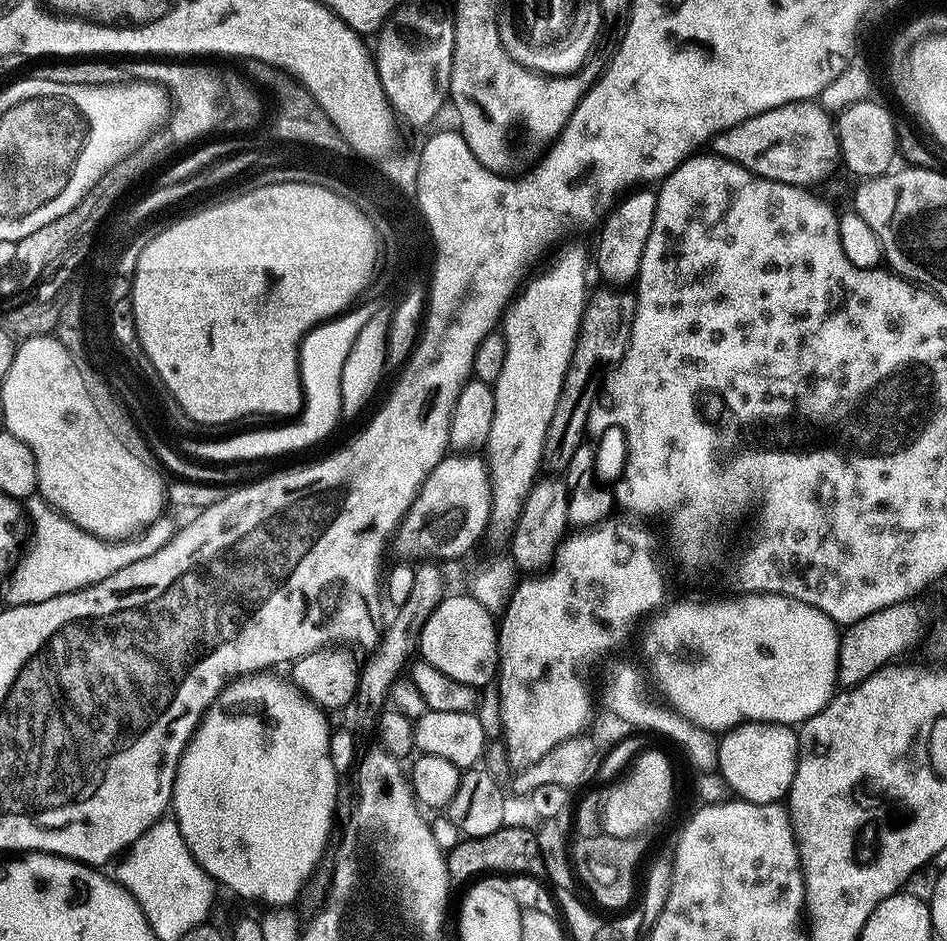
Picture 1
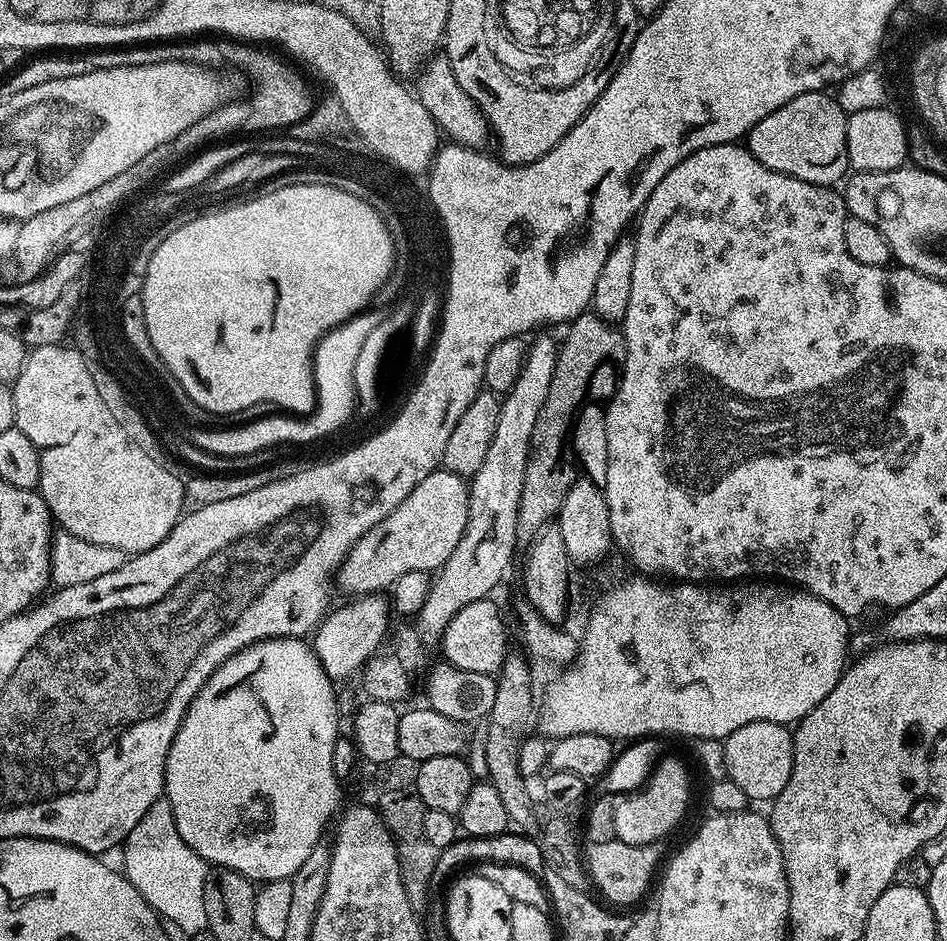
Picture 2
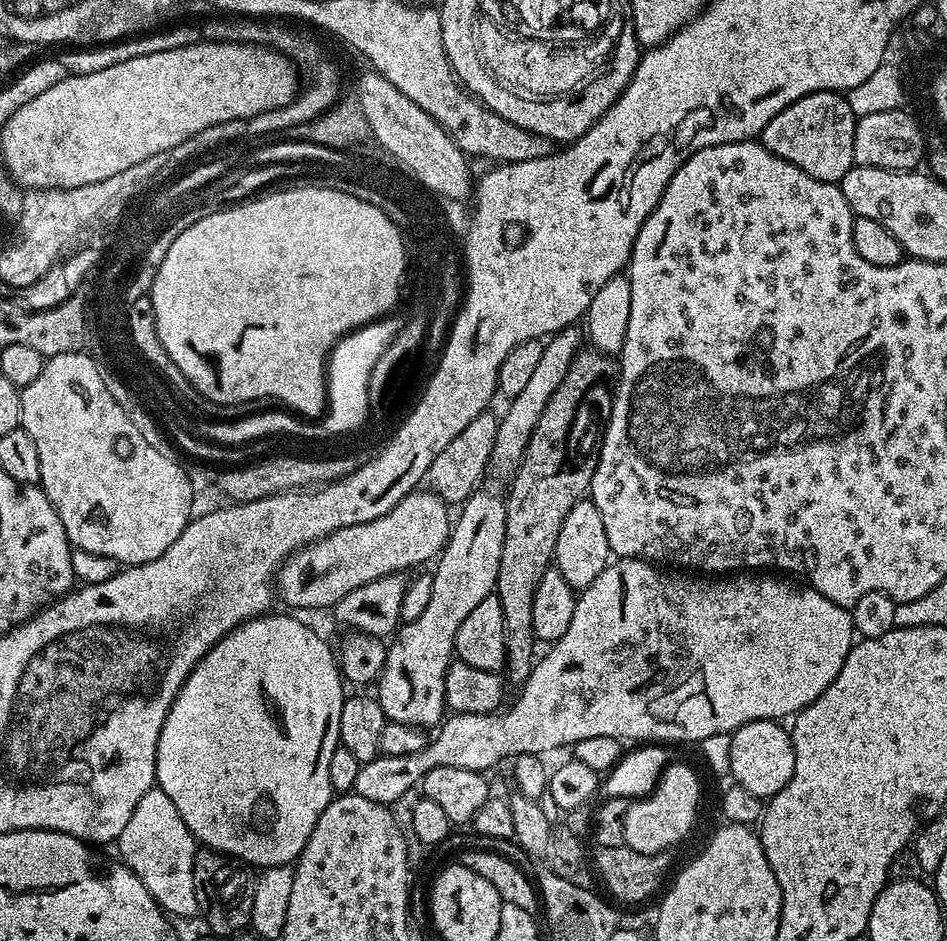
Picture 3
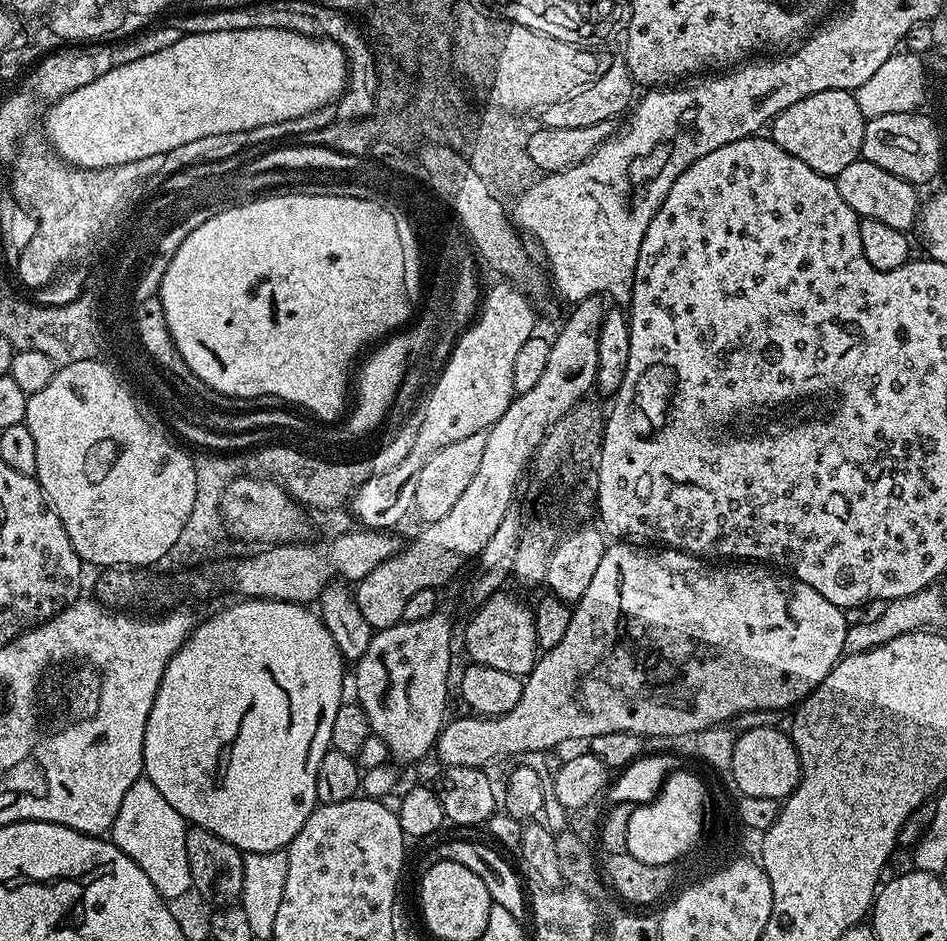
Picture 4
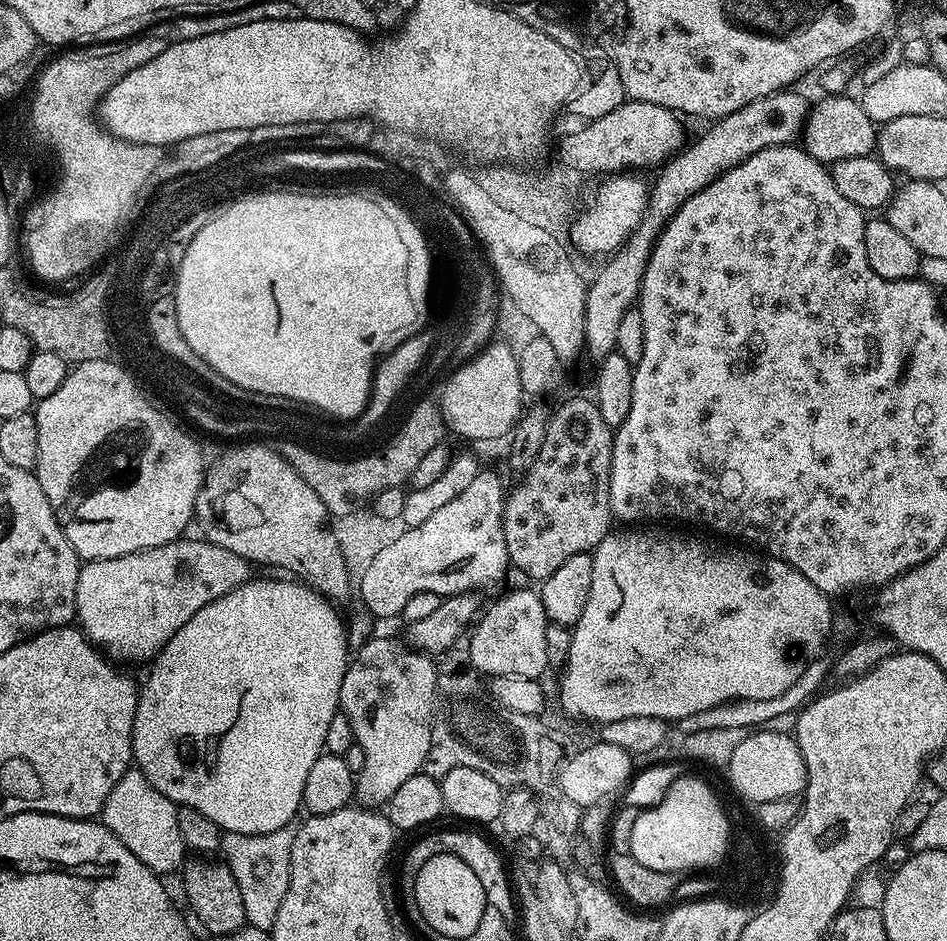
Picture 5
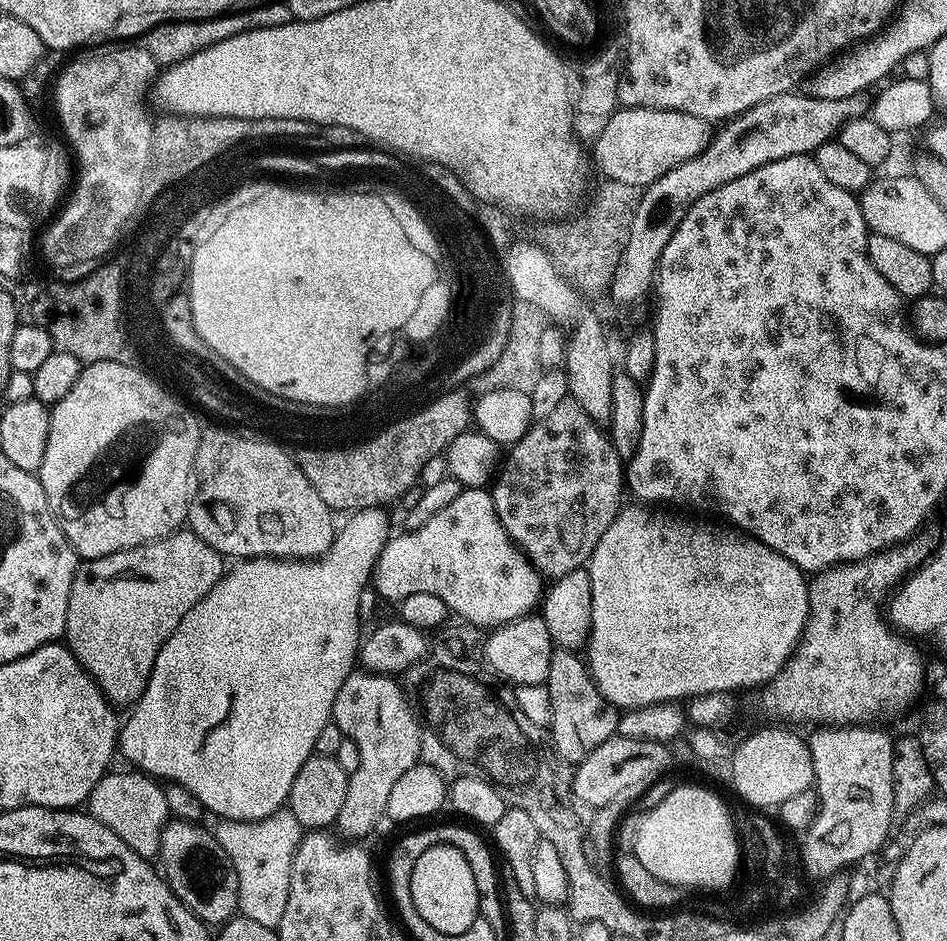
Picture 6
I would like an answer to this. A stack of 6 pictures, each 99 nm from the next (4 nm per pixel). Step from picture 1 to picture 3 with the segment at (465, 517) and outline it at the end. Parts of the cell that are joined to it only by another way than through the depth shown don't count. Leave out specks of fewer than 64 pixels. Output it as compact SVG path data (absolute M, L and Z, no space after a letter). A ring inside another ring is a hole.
M417 490L402 498L402 502L395 504L389 512L382 514L382 518L374 518L365 524L346 526L337 532L331 532L329 536L292 553L280 567L274 581L279 599L281 596L292 608L331 609L342 598L346 598L350 590L358 590L358 586L366 586L366 582L374 582L374 578L404 574L407 573L407 568L419 569L424 566L419 564L424 564L427 560L435 561L448 543L448 533L452 530L453 521L450 516L448 520L448 512L449 505L435 492Z

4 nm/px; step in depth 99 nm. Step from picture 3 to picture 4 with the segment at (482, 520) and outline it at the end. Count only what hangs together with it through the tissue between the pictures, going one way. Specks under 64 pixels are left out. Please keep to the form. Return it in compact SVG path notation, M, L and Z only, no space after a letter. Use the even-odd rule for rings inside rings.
M437 610L434 614L430 614L426 618L422 618L418 622L406 622L401 620L400 623L390 626L389 628L381 628L373 631L370 646L366 648L366 654L362 654L360 660L355 661L356 668L356 696L355 699L362 706L362 710L366 710L366 718L370 718L370 726L372 734L378 738L385 740L389 753L393 757L400 760L412 760L411 762L419 762L429 755L435 749L436 739L440 736L440 732L444 729L446 723L446 715L444 711L448 708L448 671L452 668L452 620L444 613L444 610Z

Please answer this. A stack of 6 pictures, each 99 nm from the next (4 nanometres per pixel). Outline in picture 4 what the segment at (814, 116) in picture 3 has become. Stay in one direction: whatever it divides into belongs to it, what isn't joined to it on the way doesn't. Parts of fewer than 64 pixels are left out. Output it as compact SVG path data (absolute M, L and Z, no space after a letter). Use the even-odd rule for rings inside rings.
M822 90L779 112L770 121L770 138L775 144L782 146L786 154L802 158L802 162L806 162L810 170L818 170L818 174L834 178L842 174L842 170L846 170L850 162L861 159L865 123L862 110L858 110L858 102L851 91Z

